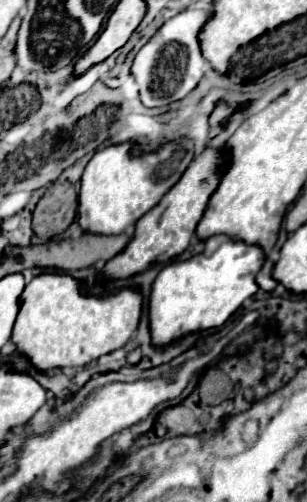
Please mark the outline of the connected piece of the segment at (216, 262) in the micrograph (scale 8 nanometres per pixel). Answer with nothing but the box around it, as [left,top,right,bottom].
[148,241,264,347]

